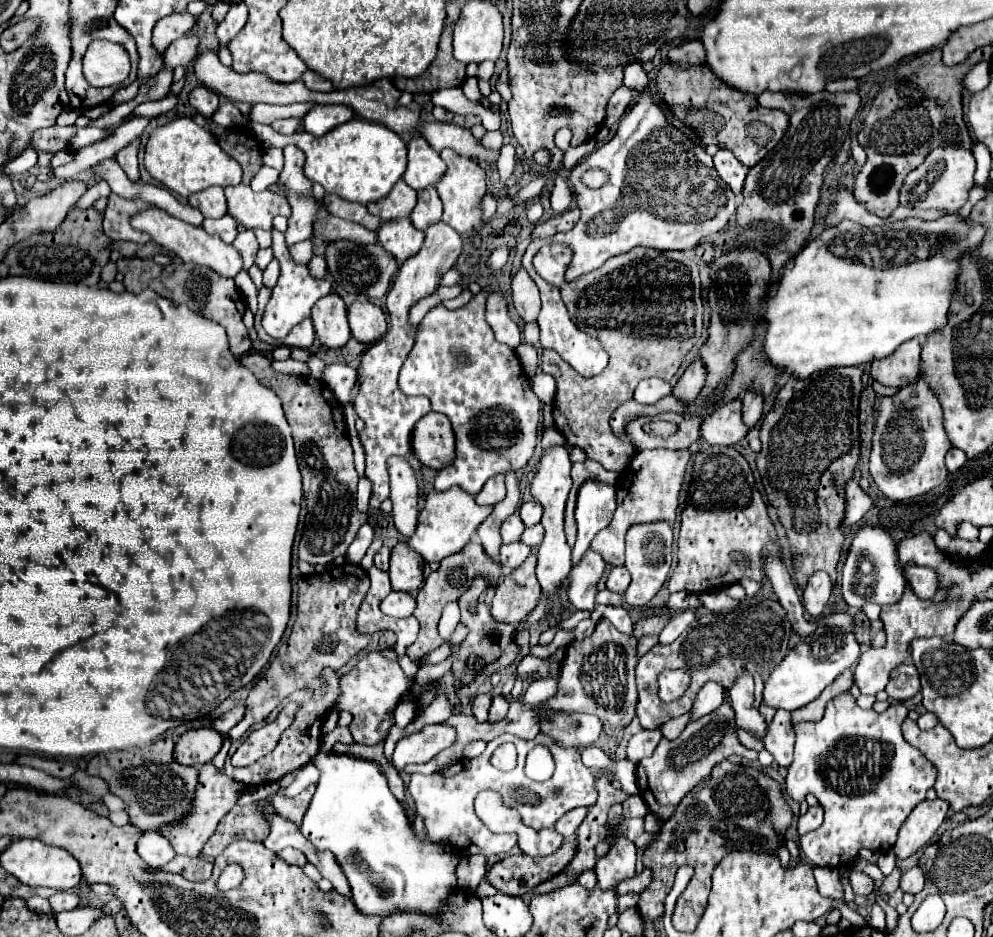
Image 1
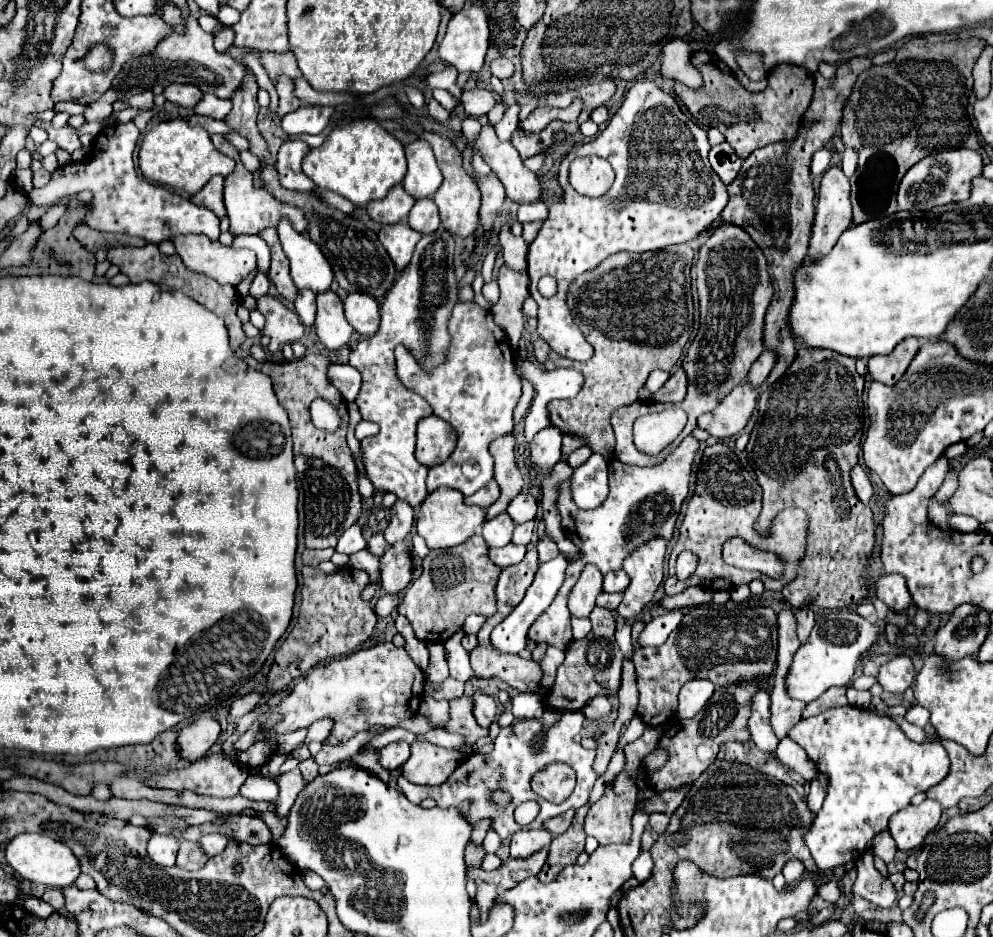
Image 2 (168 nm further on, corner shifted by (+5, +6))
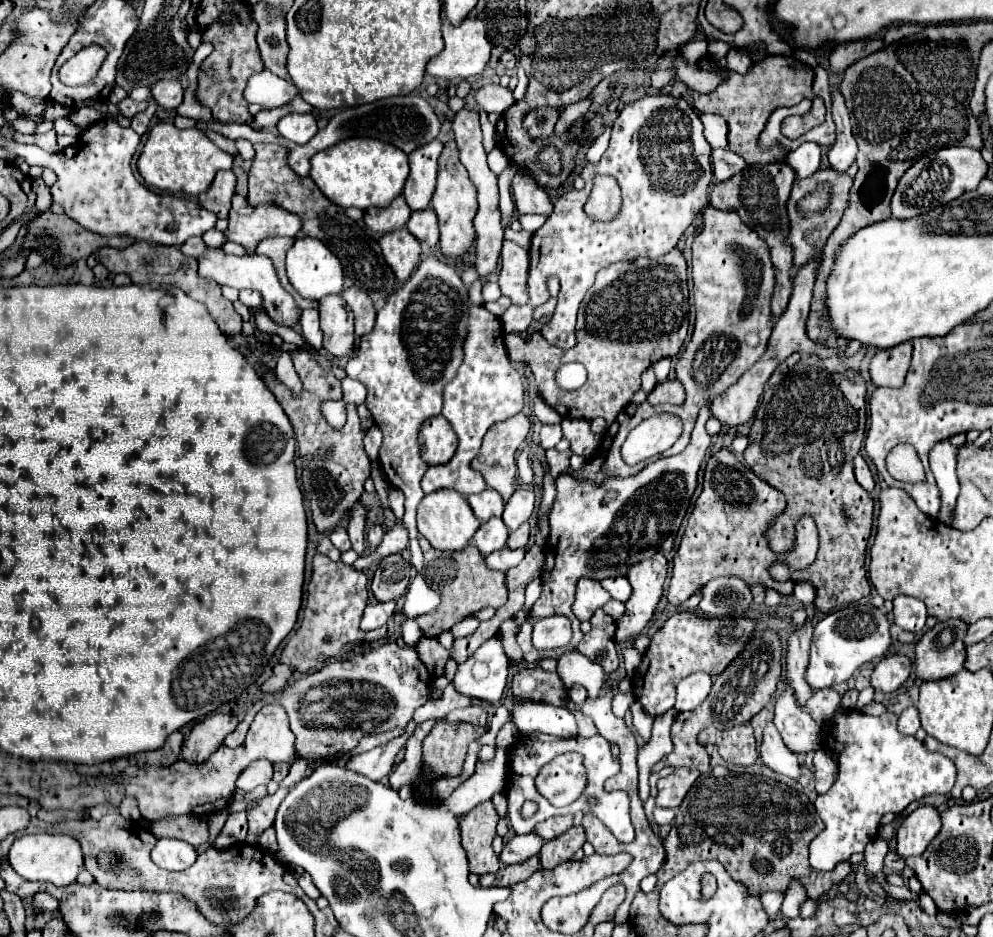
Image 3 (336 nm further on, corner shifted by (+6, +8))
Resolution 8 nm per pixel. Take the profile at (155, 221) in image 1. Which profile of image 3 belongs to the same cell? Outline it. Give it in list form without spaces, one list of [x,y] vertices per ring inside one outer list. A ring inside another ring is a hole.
[[[209,248],[201,258],[199,258],[199,274],[203,278],[213,278],[217,284],[221,286],[231,286],[237,290],[249,288],[249,290],[257,290],[263,296],[263,310],[267,312],[267,316],[279,324],[279,326],[289,326],[295,328],[299,324],[301,318],[301,310],[297,308],[293,296],[283,290],[277,272],[273,268],[273,262],[265,256],[253,254],[253,256],[233,256],[233,254],[225,254],[221,248]]]

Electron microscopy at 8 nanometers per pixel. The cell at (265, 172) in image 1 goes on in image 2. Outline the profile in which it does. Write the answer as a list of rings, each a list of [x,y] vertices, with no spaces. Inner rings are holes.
[[[240,152],[240,158],[242,158],[242,162],[244,162],[244,166],[246,166],[246,170],[248,172],[258,172],[260,170],[260,166],[262,166],[262,160],[258,158],[258,156],[254,156],[252,152]]]

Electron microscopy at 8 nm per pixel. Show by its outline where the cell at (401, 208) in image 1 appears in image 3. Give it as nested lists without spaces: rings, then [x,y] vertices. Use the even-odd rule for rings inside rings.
[[[401,196],[401,198],[397,198],[397,202],[393,202],[393,206],[389,206],[389,210],[373,210],[373,208],[365,210],[363,222],[369,230],[383,236],[387,232],[403,228],[407,224],[409,216],[411,216],[411,210],[409,210],[405,198]]]

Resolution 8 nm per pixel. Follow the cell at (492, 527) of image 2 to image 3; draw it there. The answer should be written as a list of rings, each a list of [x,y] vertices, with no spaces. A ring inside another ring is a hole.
[[[491,518],[489,522],[481,524],[479,530],[475,532],[475,546],[481,552],[481,556],[489,556],[495,550],[501,550],[507,542],[509,530],[505,528],[501,518]]]

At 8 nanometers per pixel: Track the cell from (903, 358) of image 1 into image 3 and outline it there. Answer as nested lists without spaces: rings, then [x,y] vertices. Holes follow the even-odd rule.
[[[903,342],[889,350],[879,350],[871,360],[871,378],[875,386],[899,388],[905,382],[911,362],[911,342]]]

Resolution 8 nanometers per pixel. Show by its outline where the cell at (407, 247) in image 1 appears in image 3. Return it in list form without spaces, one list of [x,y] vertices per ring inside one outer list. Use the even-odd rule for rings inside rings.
[[[407,228],[395,230],[393,234],[385,234],[379,238],[381,252],[385,256],[385,262],[395,272],[395,278],[399,282],[405,282],[417,268],[421,260],[421,244],[417,238],[413,238]]]

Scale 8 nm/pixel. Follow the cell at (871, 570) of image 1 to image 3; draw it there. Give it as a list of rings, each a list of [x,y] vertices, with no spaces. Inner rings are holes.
[[[899,596],[893,600],[893,616],[895,616],[895,624],[901,630],[907,632],[921,632],[927,620],[927,608],[921,600],[917,598],[909,598],[909,596]]]

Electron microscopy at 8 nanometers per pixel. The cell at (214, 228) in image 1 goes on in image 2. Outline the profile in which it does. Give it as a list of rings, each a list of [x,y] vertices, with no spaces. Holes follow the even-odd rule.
[[[134,122],[102,128],[94,138],[90,156],[84,162],[70,162],[54,170],[52,180],[46,184],[46,188],[30,192],[30,202],[52,206],[62,200],[62,190],[90,190],[94,194],[94,200],[86,224],[98,232],[140,236],[152,244],[160,244],[178,234],[204,234],[210,240],[218,240],[220,220],[212,210],[194,206],[188,198],[172,194],[170,190],[154,186],[146,182],[146,178],[138,176],[132,162],[138,136],[140,130]]]

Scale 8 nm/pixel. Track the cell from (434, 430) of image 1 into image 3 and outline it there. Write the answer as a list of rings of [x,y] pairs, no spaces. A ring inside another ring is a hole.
[[[433,416],[421,426],[421,456],[427,464],[447,464],[457,450],[457,434],[443,416]]]

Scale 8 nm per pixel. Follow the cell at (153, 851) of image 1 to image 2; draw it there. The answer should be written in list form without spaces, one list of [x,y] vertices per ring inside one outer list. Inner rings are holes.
[[[152,834],[148,840],[148,856],[160,866],[174,866],[178,854],[178,840],[174,836]]]

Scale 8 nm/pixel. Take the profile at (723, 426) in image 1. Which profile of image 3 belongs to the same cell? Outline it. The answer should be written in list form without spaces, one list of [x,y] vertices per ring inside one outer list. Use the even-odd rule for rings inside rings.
[[[761,358],[755,362],[731,388],[727,388],[723,394],[719,394],[713,404],[711,412],[721,420],[725,426],[739,426],[745,424],[763,394],[765,382],[771,378],[775,368],[779,366],[779,360],[775,358]]]

